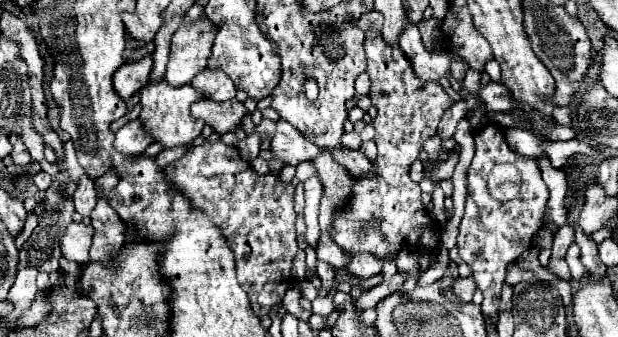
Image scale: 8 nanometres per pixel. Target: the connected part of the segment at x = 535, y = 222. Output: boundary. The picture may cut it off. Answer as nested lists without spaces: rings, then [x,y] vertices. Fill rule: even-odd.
[[[488,123],[482,129],[474,133],[474,145],[476,153],[472,159],[472,165],[468,167],[468,183],[466,183],[466,207],[464,217],[460,221],[460,233],[458,233],[458,253],[460,257],[470,265],[474,279],[478,283],[478,289],[484,295],[482,301],[482,313],[490,315],[494,321],[498,319],[498,305],[500,305],[500,293],[506,277],[508,263],[518,261],[518,257],[532,247],[534,235],[542,227],[544,209],[548,201],[548,187],[540,177],[540,169],[536,165],[536,159],[522,157],[514,153],[504,137],[504,129],[498,123]],[[498,163],[510,163],[516,165],[520,171],[522,183],[516,199],[512,201],[496,201],[488,191],[488,175],[494,165]]]

